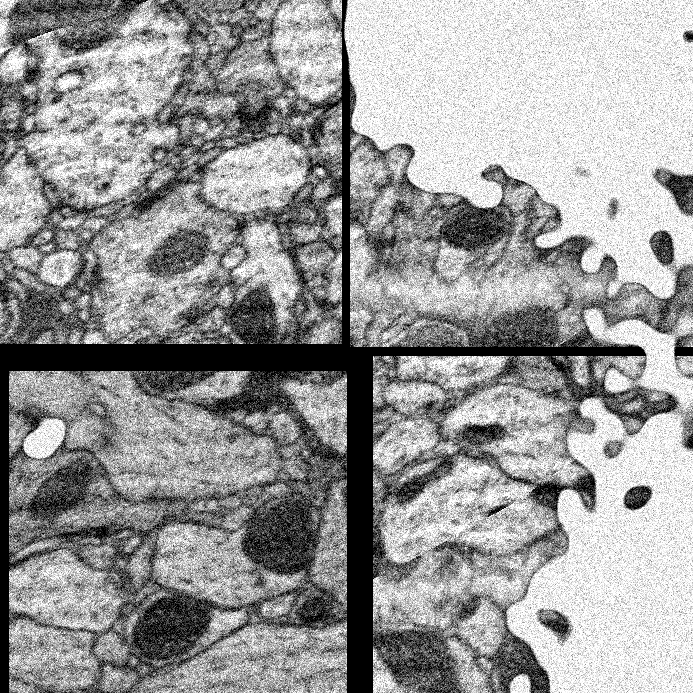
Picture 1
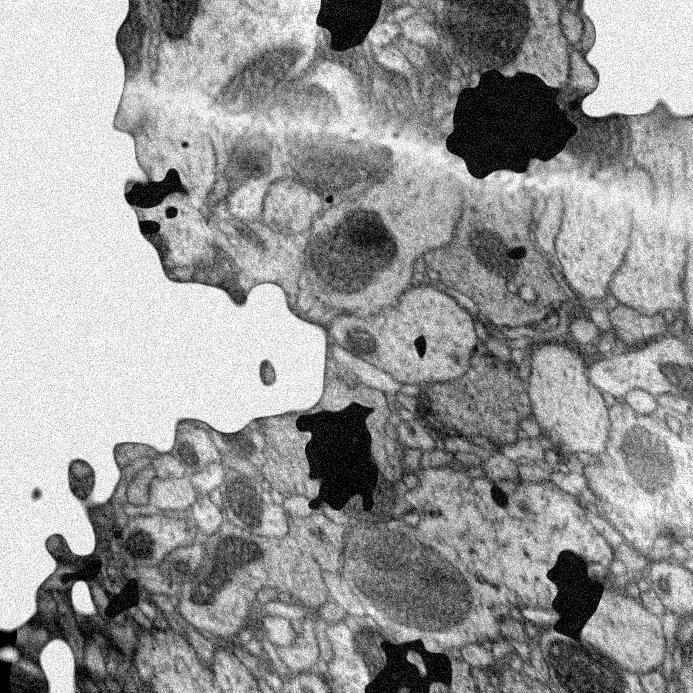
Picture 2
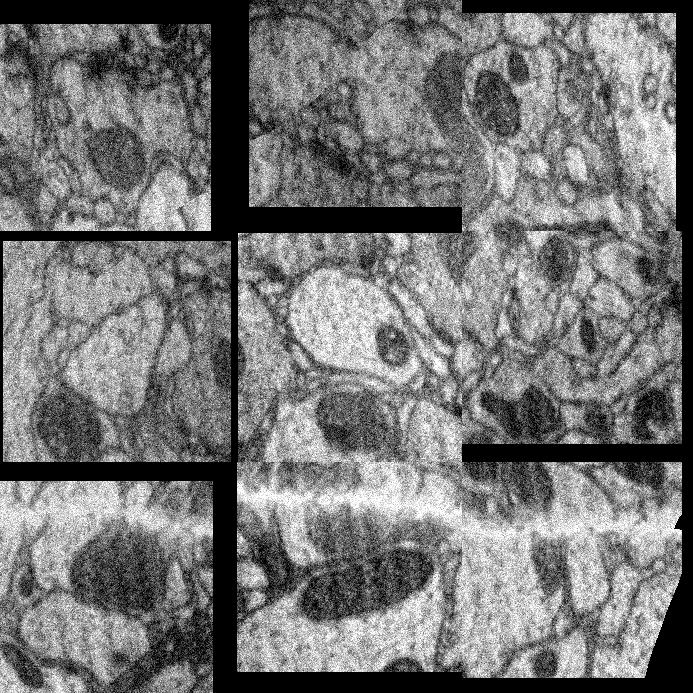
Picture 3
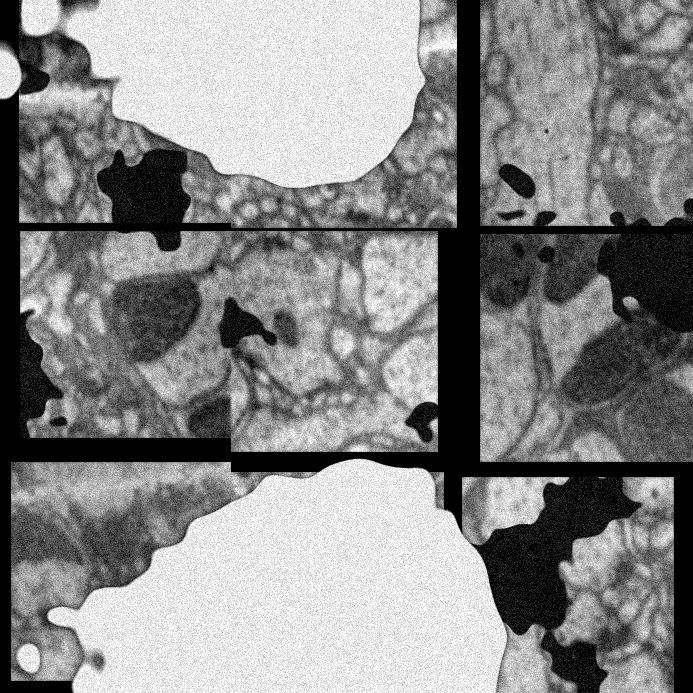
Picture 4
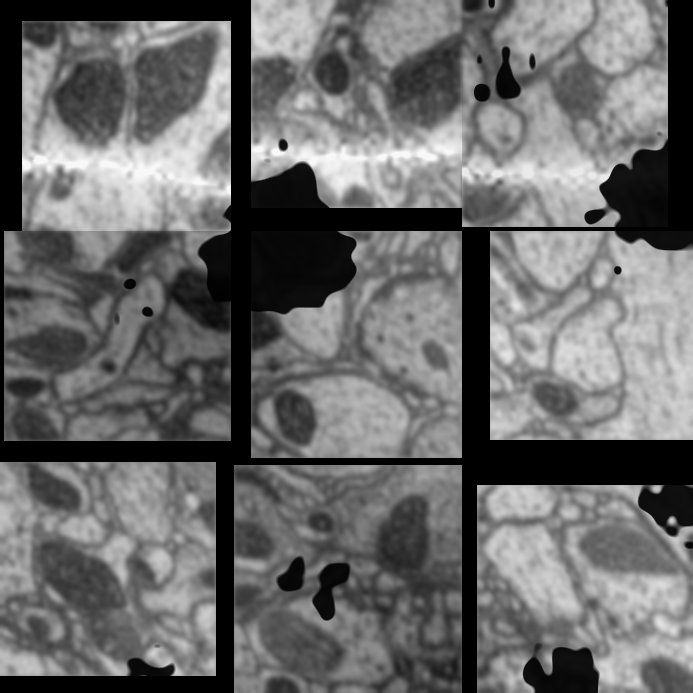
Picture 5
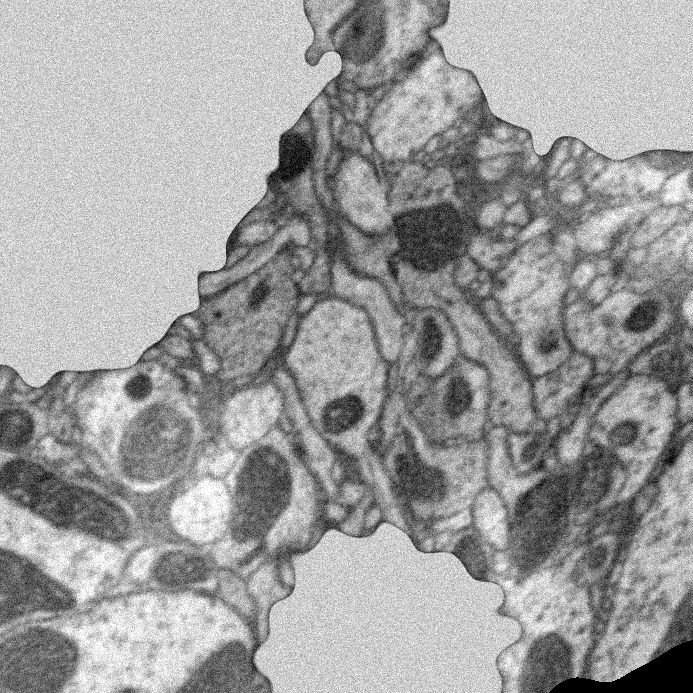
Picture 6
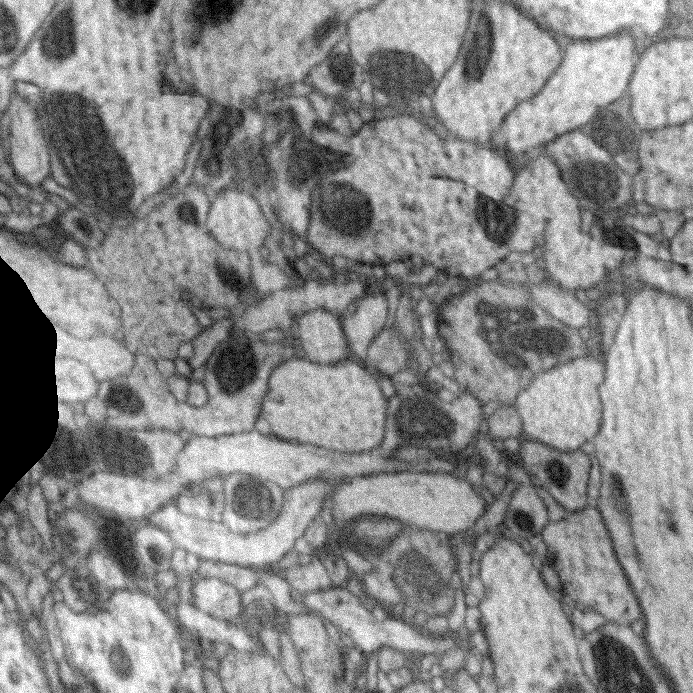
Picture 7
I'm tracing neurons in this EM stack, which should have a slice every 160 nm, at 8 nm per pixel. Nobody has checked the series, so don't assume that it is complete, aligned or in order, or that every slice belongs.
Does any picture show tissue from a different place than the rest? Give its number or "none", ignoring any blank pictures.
none

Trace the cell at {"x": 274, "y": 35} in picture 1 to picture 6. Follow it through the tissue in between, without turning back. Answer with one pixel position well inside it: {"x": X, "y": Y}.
{"x": 335, "y": 359}

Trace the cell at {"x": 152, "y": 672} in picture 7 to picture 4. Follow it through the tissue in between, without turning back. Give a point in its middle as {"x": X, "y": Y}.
{"x": 59, "y": 182}

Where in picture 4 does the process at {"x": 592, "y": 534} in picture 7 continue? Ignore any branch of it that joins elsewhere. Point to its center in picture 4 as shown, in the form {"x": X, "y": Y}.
{"x": 24, "y": 540}

